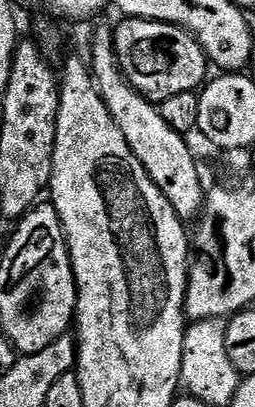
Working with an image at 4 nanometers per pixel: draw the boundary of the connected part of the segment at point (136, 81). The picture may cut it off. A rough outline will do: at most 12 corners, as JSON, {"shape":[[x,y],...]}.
{"shape":[[124,17],[115,58],[158,104],[198,91],[207,53],[171,22]]}

